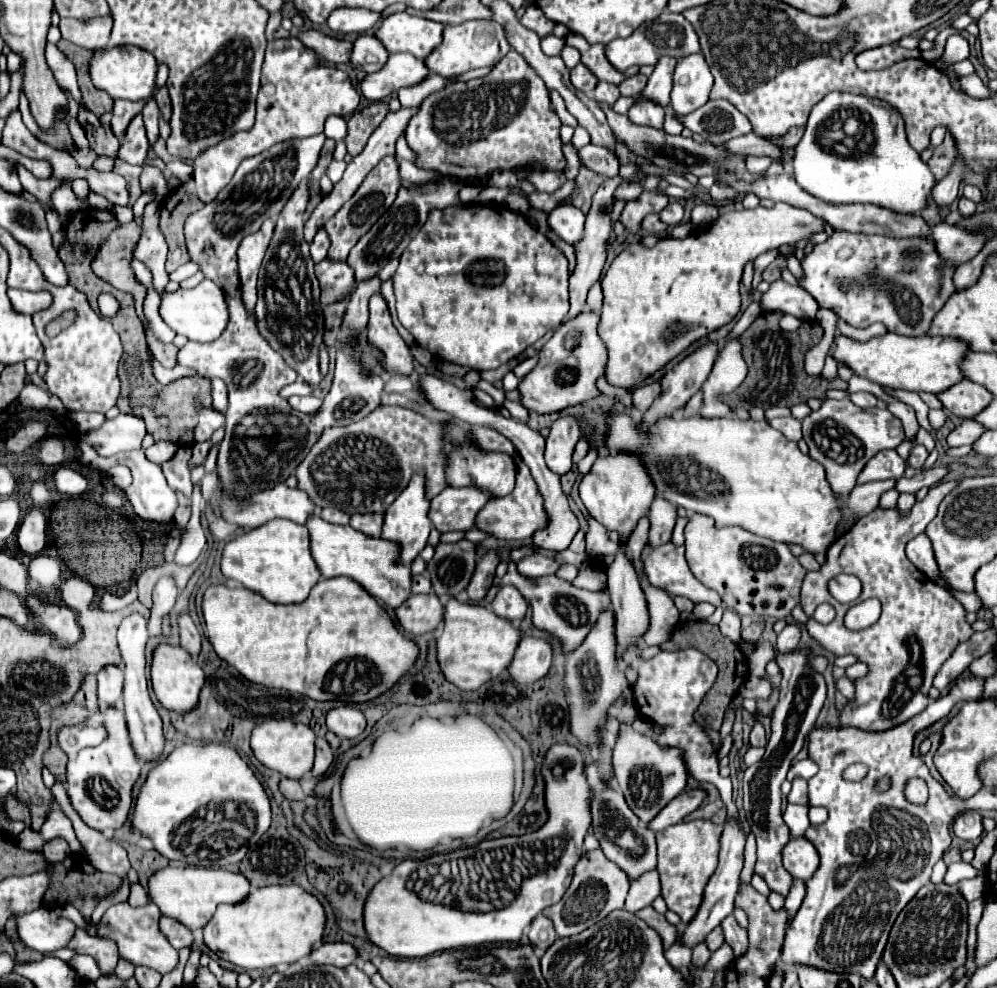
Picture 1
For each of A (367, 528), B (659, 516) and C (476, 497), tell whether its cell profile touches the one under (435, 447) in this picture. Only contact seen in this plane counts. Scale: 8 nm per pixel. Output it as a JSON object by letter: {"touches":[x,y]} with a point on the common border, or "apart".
{"A":{"touches":[367,513]},"B":"apart","C":{"touches":[438,494]}}

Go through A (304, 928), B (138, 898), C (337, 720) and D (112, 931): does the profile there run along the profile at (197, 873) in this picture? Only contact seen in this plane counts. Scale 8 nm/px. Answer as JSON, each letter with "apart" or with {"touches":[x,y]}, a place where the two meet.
{"A":{"touches":[212,916]},"B":{"touches":[147,894]},"C":"apart","D":{"touches":[157,906]}}

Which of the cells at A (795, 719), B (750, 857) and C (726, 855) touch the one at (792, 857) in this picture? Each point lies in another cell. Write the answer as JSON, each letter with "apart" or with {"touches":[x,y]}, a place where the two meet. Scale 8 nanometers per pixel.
{"A":{"touches":[782,859]},"B":"apart","C":"apart"}

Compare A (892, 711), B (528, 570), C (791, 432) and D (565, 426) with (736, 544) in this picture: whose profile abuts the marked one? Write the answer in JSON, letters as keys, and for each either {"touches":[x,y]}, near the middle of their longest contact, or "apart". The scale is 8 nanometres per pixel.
{"A":{"touches":[801,587]},"B":"apart","C":"apart","D":"apart"}

